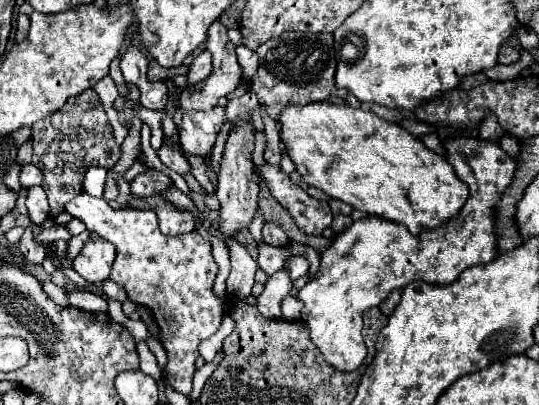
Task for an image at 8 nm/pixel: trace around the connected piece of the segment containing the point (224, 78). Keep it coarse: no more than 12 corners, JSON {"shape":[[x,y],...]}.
{"shape":[[220,20],[208,28],[210,76],[182,90],[180,108],[212,110],[240,84],[236,46]]}

